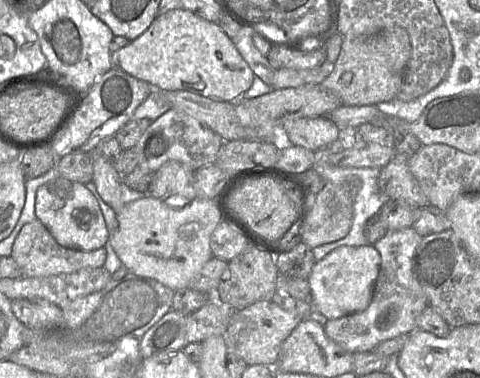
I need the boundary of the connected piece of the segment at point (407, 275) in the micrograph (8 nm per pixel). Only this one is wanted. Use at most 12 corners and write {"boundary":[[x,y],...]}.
{"boundary":[[408,227],[381,256],[362,312],[326,320],[355,354],[417,329],[428,299],[413,273],[422,237]]}

